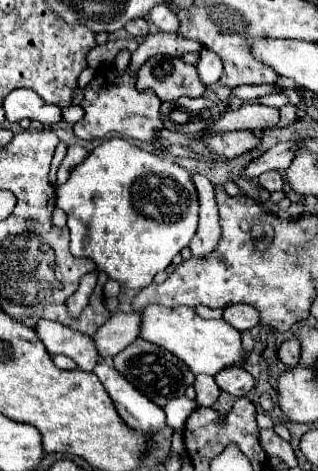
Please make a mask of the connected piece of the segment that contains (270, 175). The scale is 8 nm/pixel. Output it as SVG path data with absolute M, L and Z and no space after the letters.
M266 171L260 175L260 185L266 189L266 191L282 191L284 187L284 177L280 171Z

